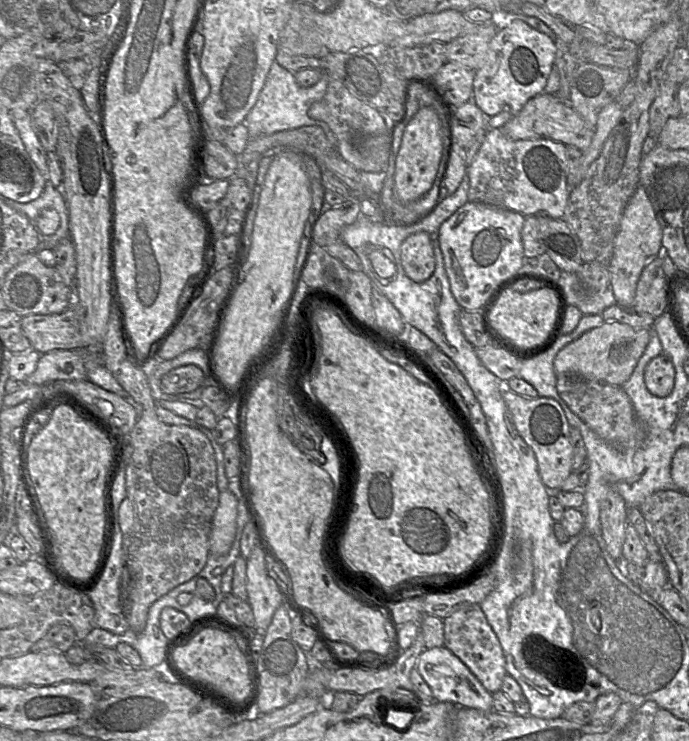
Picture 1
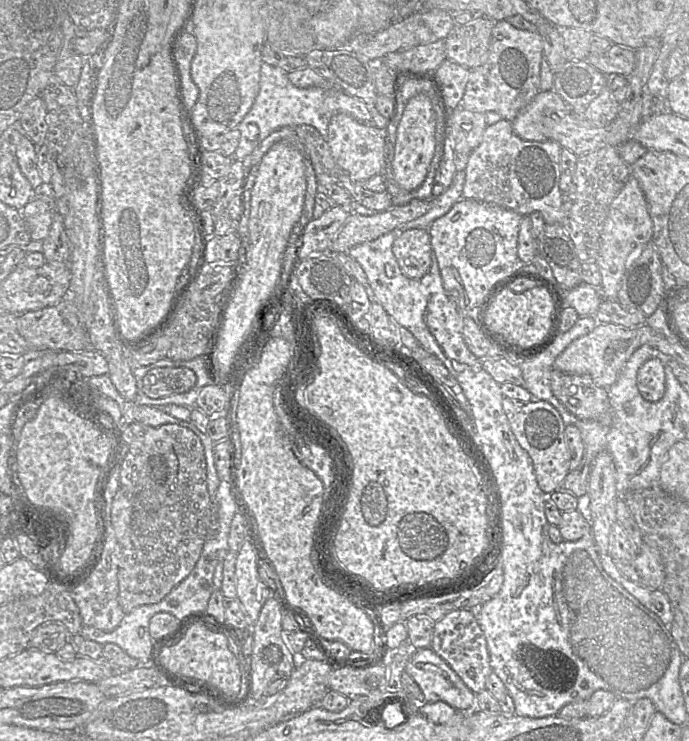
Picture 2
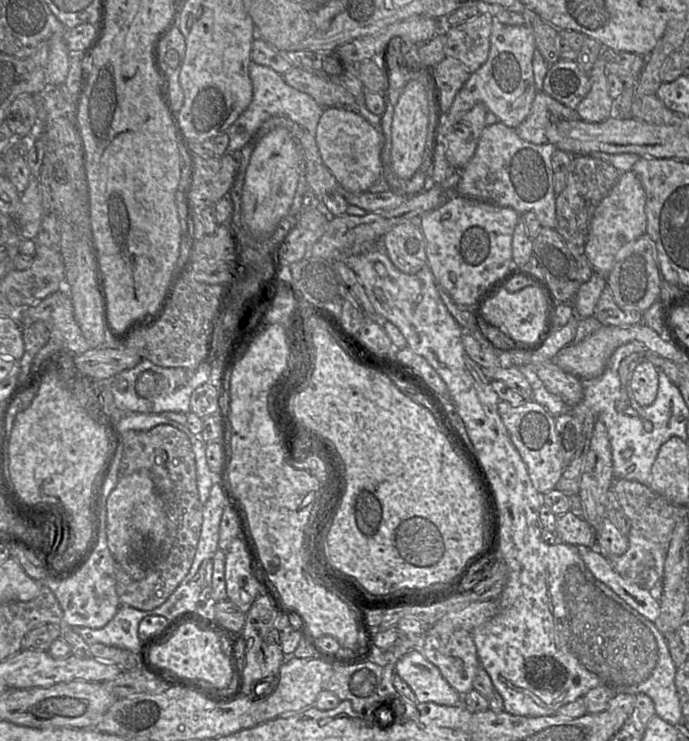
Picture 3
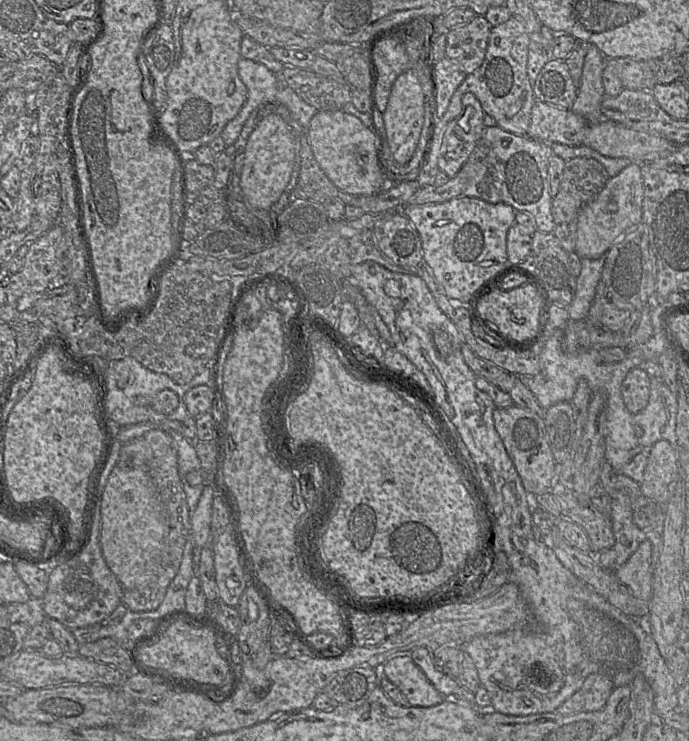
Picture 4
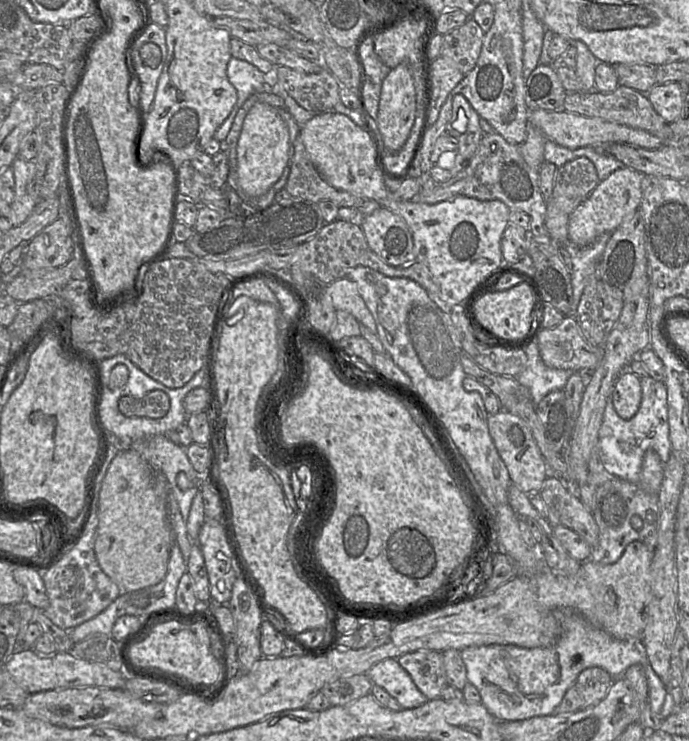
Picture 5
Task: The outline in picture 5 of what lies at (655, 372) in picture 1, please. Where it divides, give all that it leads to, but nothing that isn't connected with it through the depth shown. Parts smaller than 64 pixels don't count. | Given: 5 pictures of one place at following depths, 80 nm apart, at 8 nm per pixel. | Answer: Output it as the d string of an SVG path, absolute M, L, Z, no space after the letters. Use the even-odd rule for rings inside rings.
M624 370L614 383L610 400L623 419L632 418L640 408L642 399L641 378Z

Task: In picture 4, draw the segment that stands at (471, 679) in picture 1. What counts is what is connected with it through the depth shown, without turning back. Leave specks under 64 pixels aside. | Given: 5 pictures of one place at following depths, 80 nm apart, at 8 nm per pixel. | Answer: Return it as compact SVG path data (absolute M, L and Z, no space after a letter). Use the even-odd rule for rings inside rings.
M411 655L389 658L382 665L381 672L399 688L410 706L430 707L446 699L414 663Z

